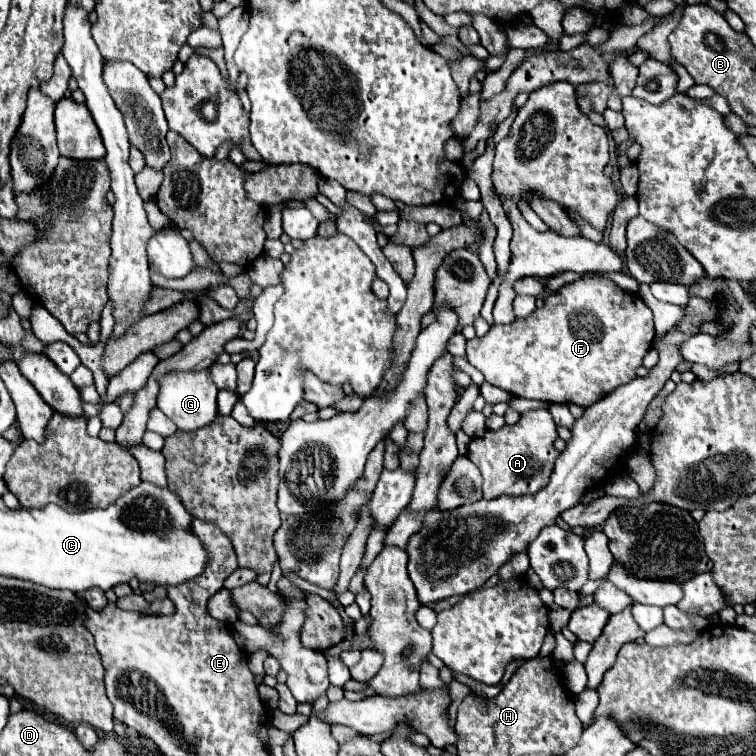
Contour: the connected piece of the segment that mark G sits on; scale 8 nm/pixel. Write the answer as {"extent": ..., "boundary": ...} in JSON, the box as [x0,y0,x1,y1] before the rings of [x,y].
{"extent":[158,371,218,431],"boundary":[[[196,371],[196,373],[172,373],[160,379],[160,395],[158,395],[158,409],[174,421],[174,425],[182,431],[196,431],[204,425],[210,425],[218,417],[216,405],[218,389],[210,381],[210,371]]]}

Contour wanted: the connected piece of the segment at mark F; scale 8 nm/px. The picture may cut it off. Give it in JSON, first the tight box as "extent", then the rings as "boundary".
{"extent":[466,273,654,407],"boundary":[[[594,273],[560,287],[556,293],[550,293],[544,307],[536,309],[526,319],[516,319],[510,325],[494,325],[486,337],[466,341],[466,355],[470,365],[474,365],[488,383],[516,397],[590,407],[618,385],[636,377],[634,371],[642,365],[642,357],[650,349],[654,335],[652,311],[640,295],[622,291],[604,273]]]}

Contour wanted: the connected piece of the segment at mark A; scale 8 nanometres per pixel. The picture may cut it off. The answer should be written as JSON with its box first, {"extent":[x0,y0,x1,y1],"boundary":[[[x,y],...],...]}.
{"extent":[468,409,560,499],"boundary":[[[548,409],[526,411],[520,415],[516,425],[504,425],[498,431],[488,431],[484,437],[472,439],[468,459],[484,477],[484,499],[496,499],[500,495],[526,495],[546,487],[554,471],[554,461],[560,455],[554,447],[556,439],[556,425]]]}

